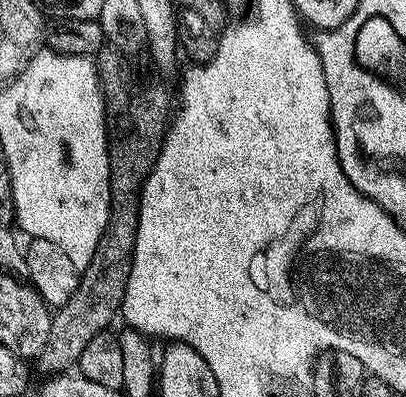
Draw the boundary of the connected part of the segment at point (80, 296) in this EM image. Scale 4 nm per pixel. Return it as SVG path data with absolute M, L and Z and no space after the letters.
M104 48L94 55L99 80L103 84L103 102L107 106L109 138L114 145L116 142L123 146L123 150L114 151L111 159L111 219L107 221L96 251L80 273L73 296L54 311L45 348L37 359L42 373L49 376L76 367L86 344L94 336L104 333L122 309L139 227L139 191L147 173L155 165L155 156L163 145L163 135L169 129L169 115L173 110L172 91L170 94L163 82L147 82L134 90L127 83L122 57L124 55L115 48Z

